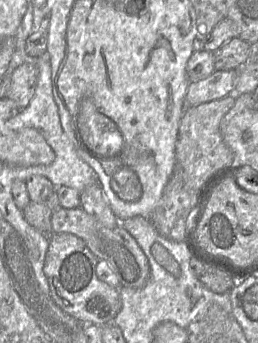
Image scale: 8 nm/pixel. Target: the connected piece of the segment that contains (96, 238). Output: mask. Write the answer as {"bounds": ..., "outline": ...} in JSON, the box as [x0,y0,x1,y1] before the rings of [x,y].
{"bounds":[51,207,150,288],"outline":[[[61,207],[51,215],[52,232],[71,233],[81,238],[90,251],[109,263],[117,275],[120,286],[130,288],[142,288],[150,278],[150,265],[146,255],[136,240],[122,226],[107,228],[98,222],[92,215],[88,214],[82,207],[66,209]]]}

